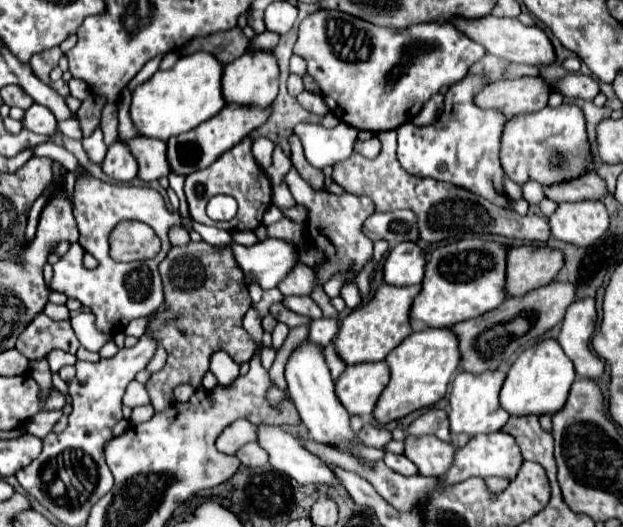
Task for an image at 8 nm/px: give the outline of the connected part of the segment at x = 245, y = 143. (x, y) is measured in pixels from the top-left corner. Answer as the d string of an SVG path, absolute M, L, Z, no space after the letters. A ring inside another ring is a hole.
M246 137L238 145L234 145L226 153L222 153L210 167L194 171L186 177L184 193L186 193L188 211L190 211L192 221L198 221L198 223L204 223L204 225L214 225L214 227L220 227L224 231L246 231L246 229L254 231L262 225L262 215L272 203L272 185L270 185L268 177L264 175L264 171L256 165L256 161L250 153L250 145L252 145L252 139ZM218 193L232 195L238 201L238 215L232 221L222 221L220 223L220 221L212 221L206 215L208 199L218 195Z

